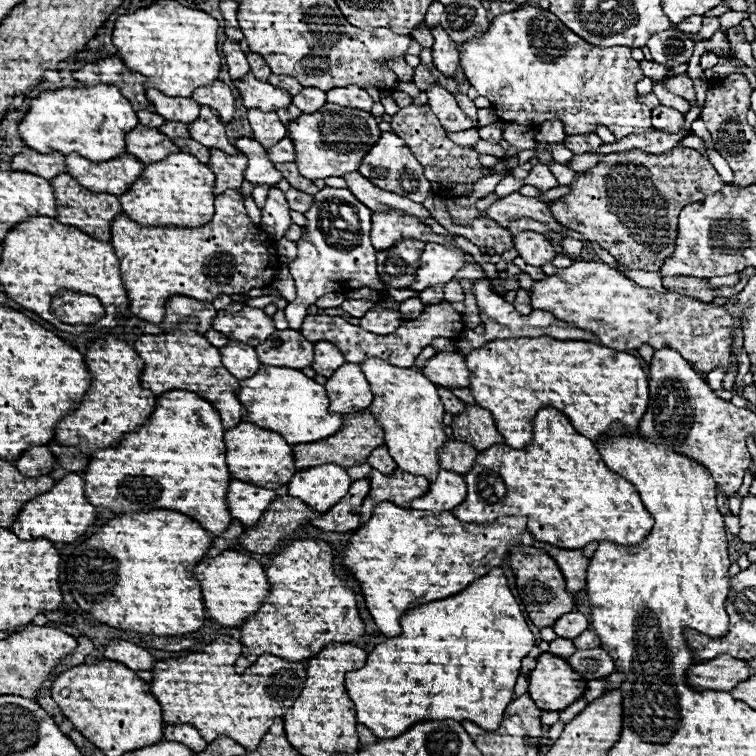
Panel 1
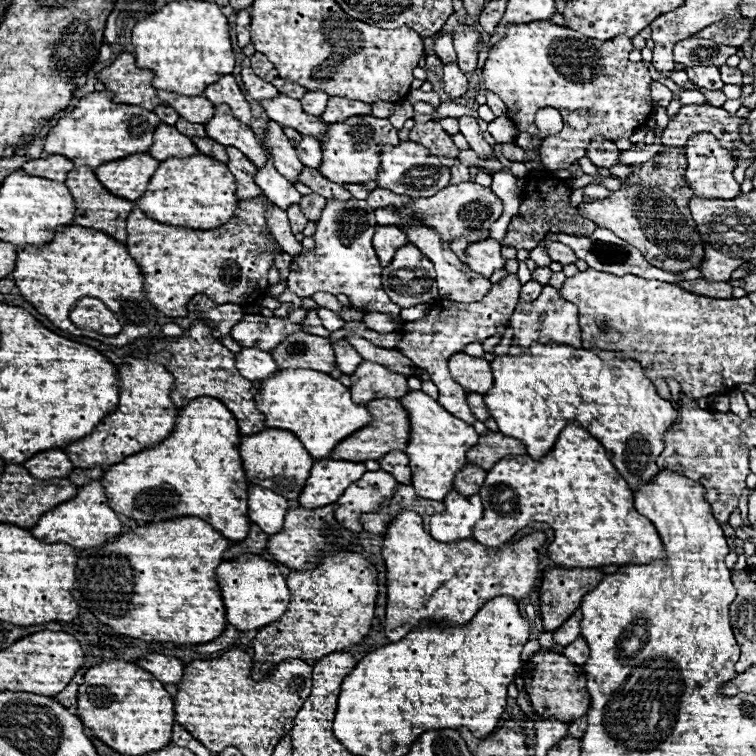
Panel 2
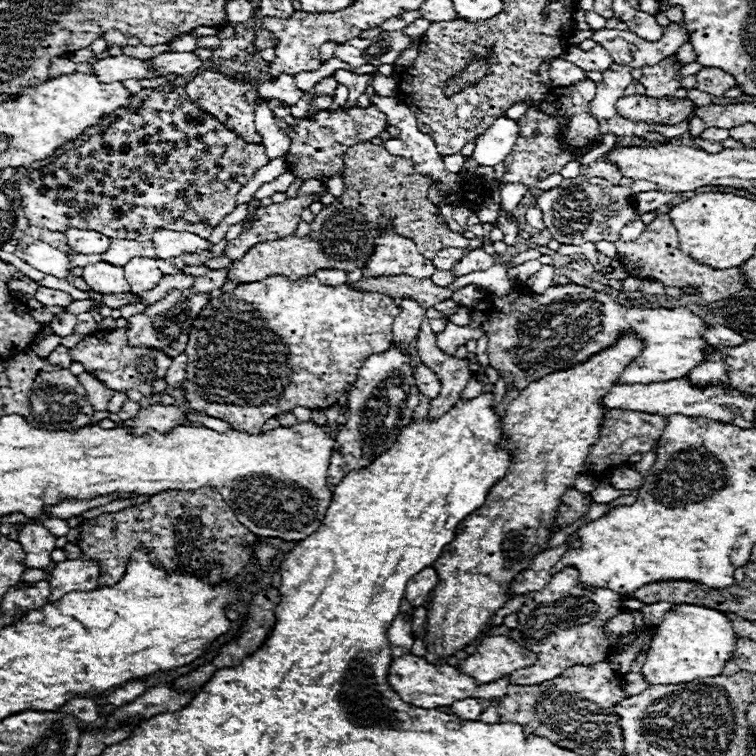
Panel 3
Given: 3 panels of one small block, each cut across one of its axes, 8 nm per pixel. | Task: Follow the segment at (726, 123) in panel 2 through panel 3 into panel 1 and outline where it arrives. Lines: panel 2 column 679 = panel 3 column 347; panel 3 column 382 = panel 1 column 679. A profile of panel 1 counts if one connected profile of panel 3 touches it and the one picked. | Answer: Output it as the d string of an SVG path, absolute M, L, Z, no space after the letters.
M662 104L652 110L652 126L658 128L658 130L676 134L682 128L682 120L684 120L684 116L680 112L676 112L672 108L666 108Z

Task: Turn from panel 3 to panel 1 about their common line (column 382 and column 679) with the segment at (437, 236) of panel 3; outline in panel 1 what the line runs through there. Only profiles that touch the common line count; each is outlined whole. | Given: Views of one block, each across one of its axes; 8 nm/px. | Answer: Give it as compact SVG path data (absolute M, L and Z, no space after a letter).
M676 146L664 154L644 154L640 150L612 152L594 168L582 172L570 184L570 194L552 202L550 210L562 226L598 242L624 266L656 272L660 262L672 254L680 210L688 202L716 194L722 186L720 174L694 148Z

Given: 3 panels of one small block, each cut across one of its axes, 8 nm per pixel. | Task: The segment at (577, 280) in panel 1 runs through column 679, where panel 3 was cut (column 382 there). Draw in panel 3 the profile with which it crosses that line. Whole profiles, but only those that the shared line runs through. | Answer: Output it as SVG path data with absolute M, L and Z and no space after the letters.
M270 276L270 278L262 280L262 282L242 284L242 286L234 288L232 292L224 292L220 298L212 298L210 306L206 306L206 310L202 310L202 314L192 324L190 338L188 338L188 344L186 344L186 356L190 360L188 368L186 368L186 380L184 380L186 400L188 400L190 408L194 408L198 412L204 412L204 414L208 414L212 418L224 420L232 428L246 430L248 434L258 434L268 418L274 418L278 412L288 412L294 406L304 406L304 408L310 408L310 410L330 408L344 394L346 384L352 384L356 380L358 370L362 368L364 360L370 354L376 354L376 352L382 352L382 350L390 348L392 338L394 338L392 322L398 316L398 312L400 312L400 308L386 294L362 292L362 290L354 290L354 288L350 288L346 284L342 284L342 286L326 286L326 284L320 284L318 278L314 278L314 276L304 276L304 278L296 280L296 282L288 280L286 276Z

